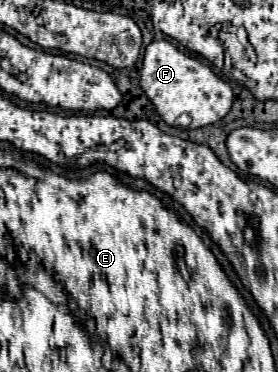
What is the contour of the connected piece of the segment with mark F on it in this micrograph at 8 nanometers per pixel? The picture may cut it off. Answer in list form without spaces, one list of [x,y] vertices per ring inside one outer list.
[[[166,39],[152,41],[146,47],[140,71],[140,85],[168,125],[174,125],[178,115],[188,113],[192,117],[190,129],[200,129],[220,121],[230,111],[234,101],[232,87],[226,81],[222,81],[210,67],[182,53],[174,43]]]

